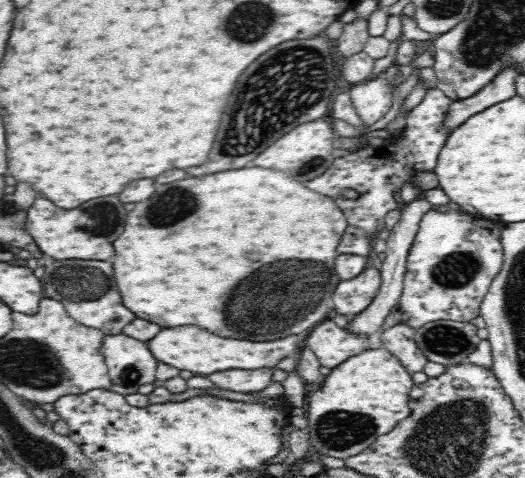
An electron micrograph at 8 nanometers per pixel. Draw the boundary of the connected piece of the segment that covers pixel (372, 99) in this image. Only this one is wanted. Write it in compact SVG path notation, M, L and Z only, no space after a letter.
M385 77L352 86L350 99L365 127L377 123L389 113L393 105L394 88Z

